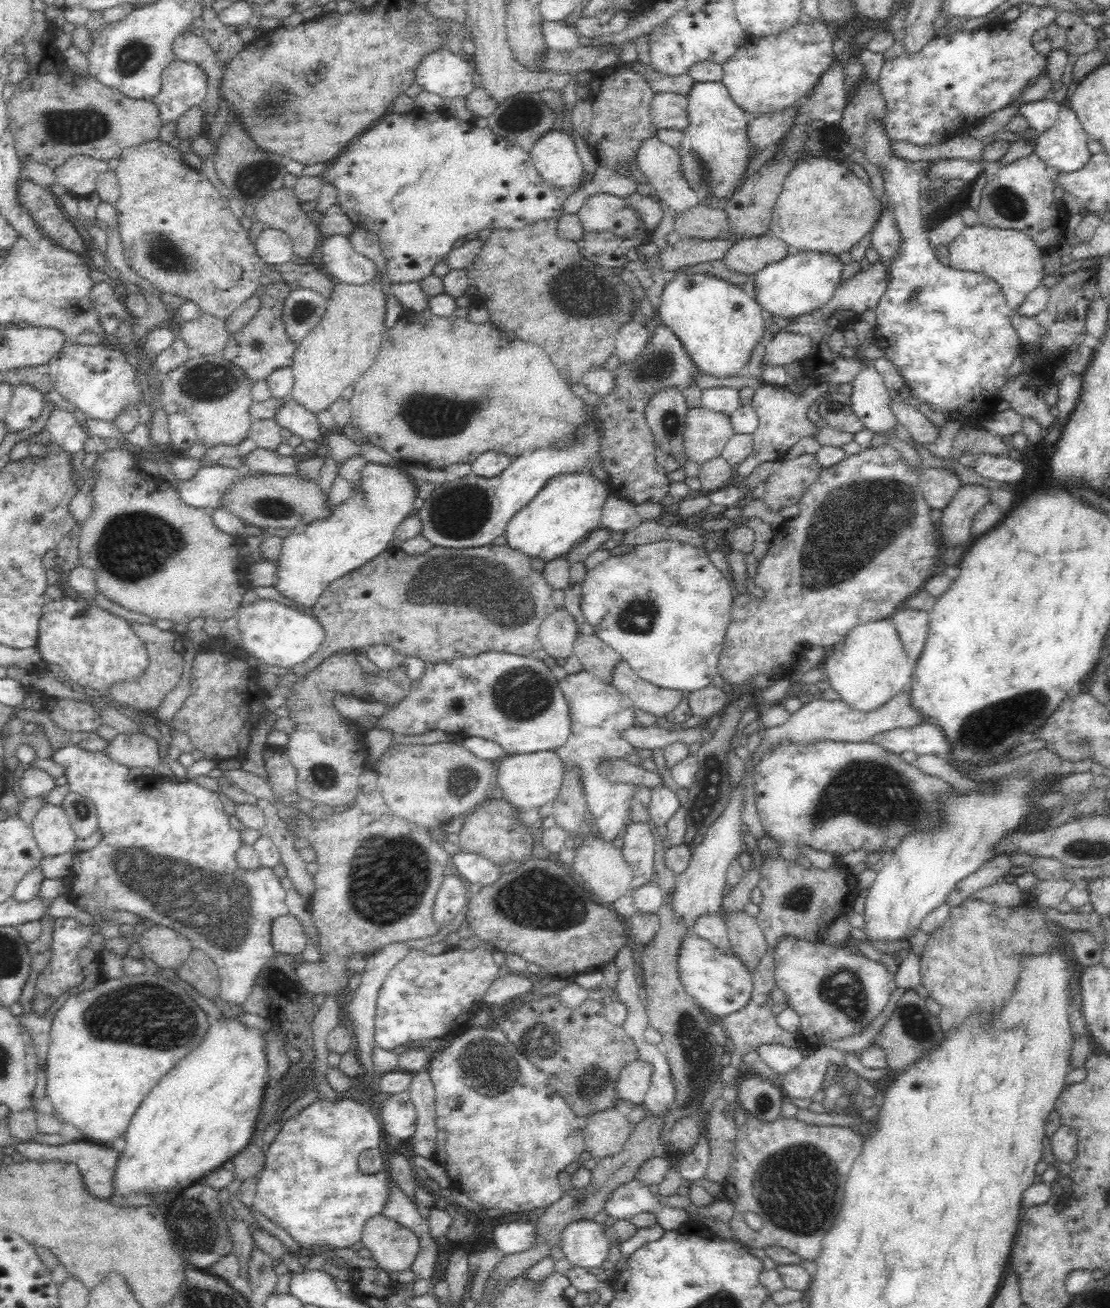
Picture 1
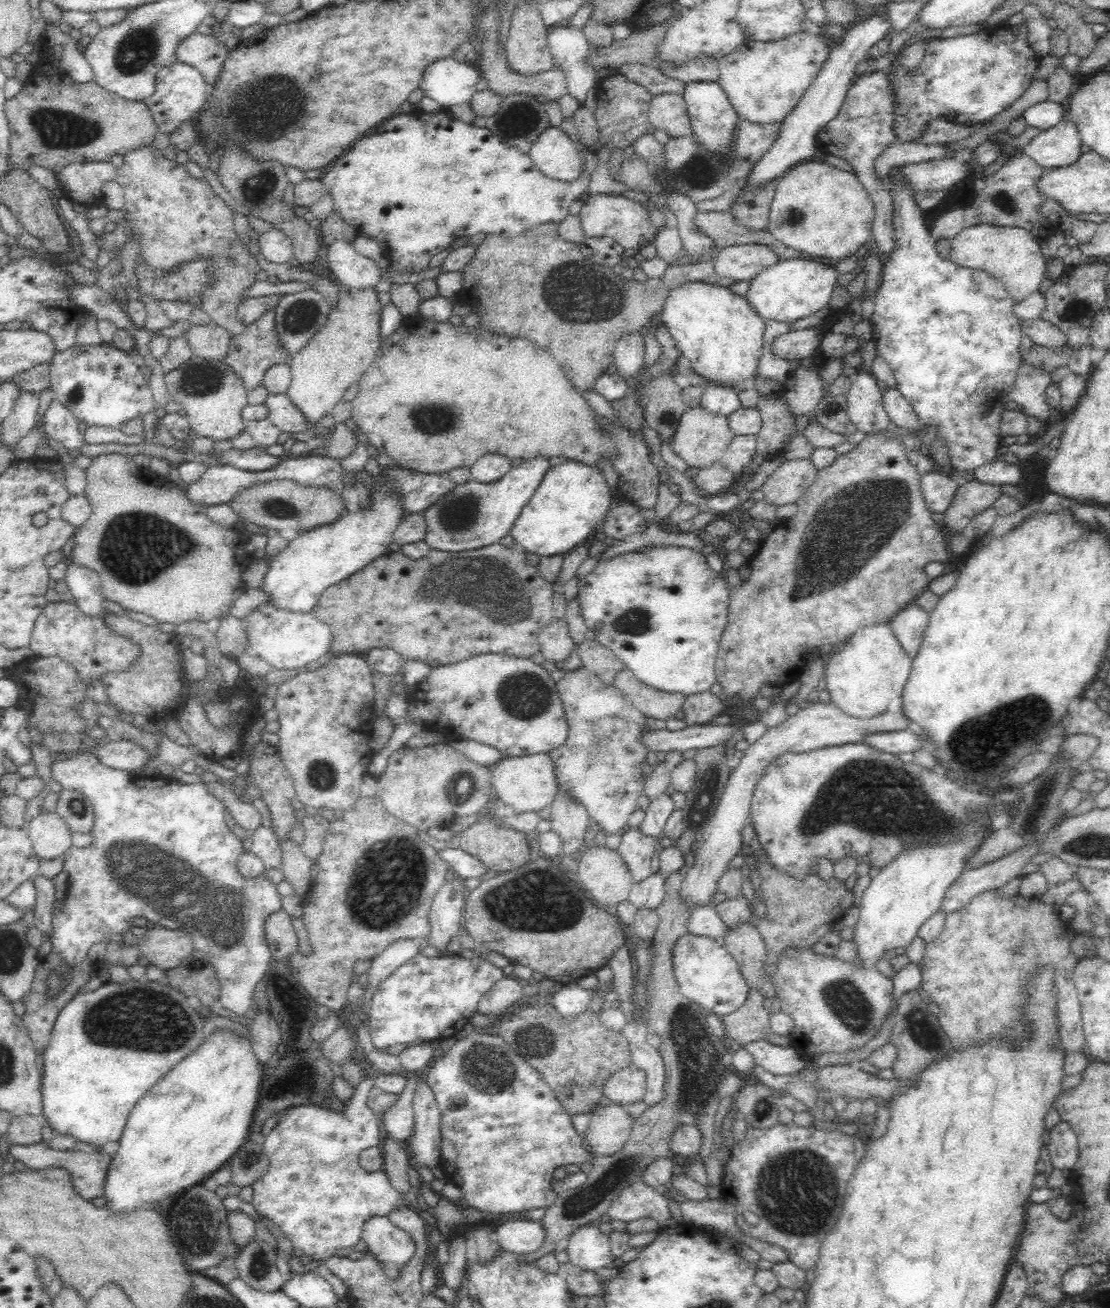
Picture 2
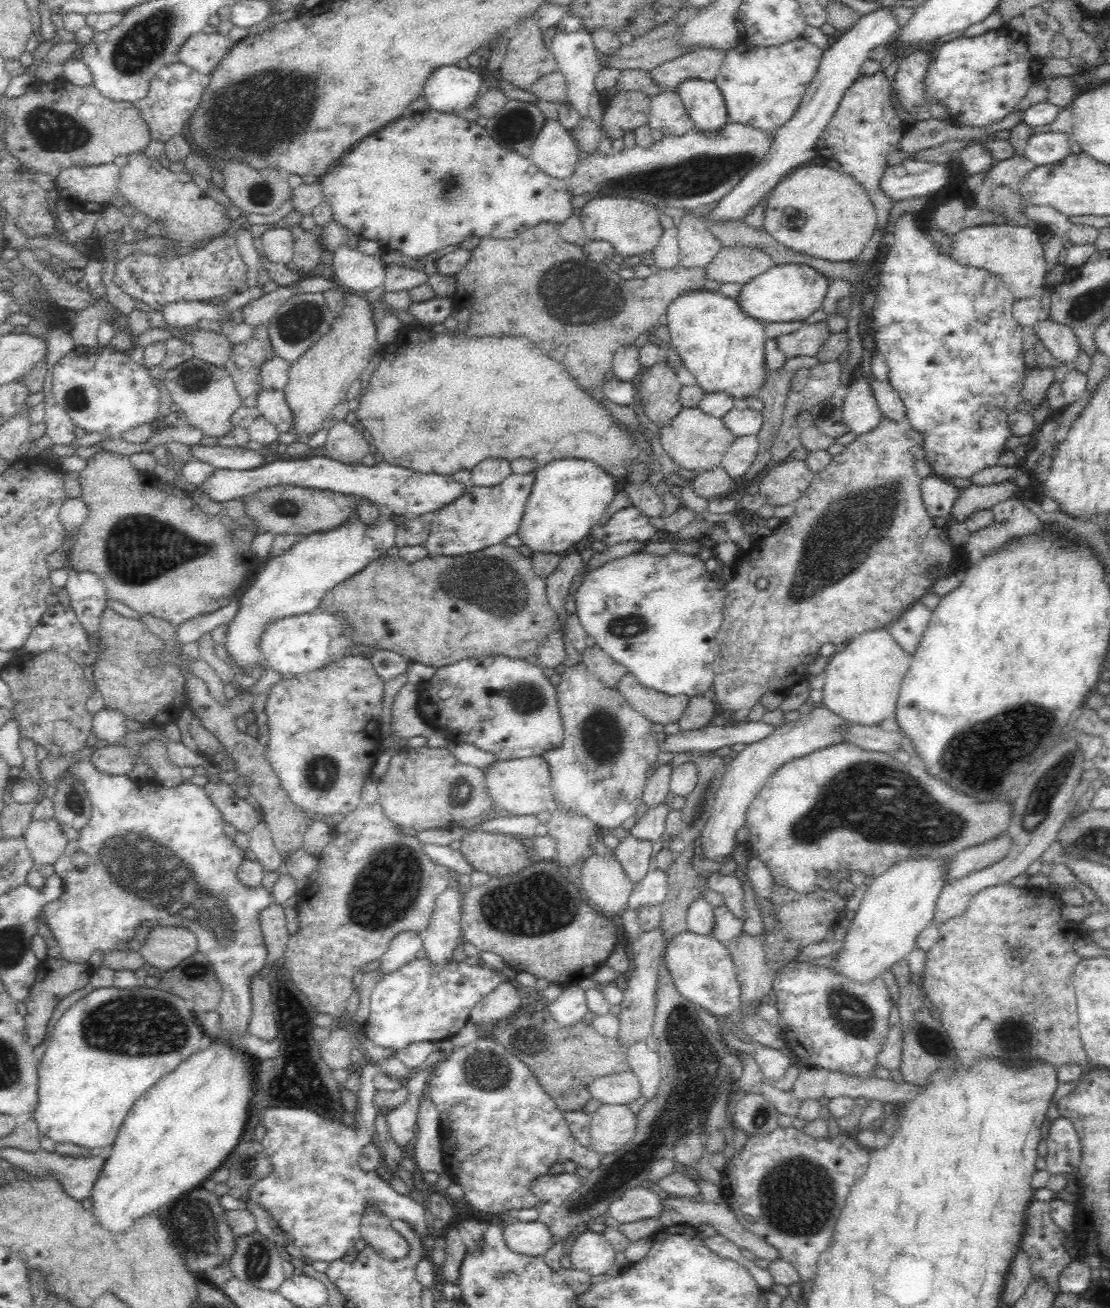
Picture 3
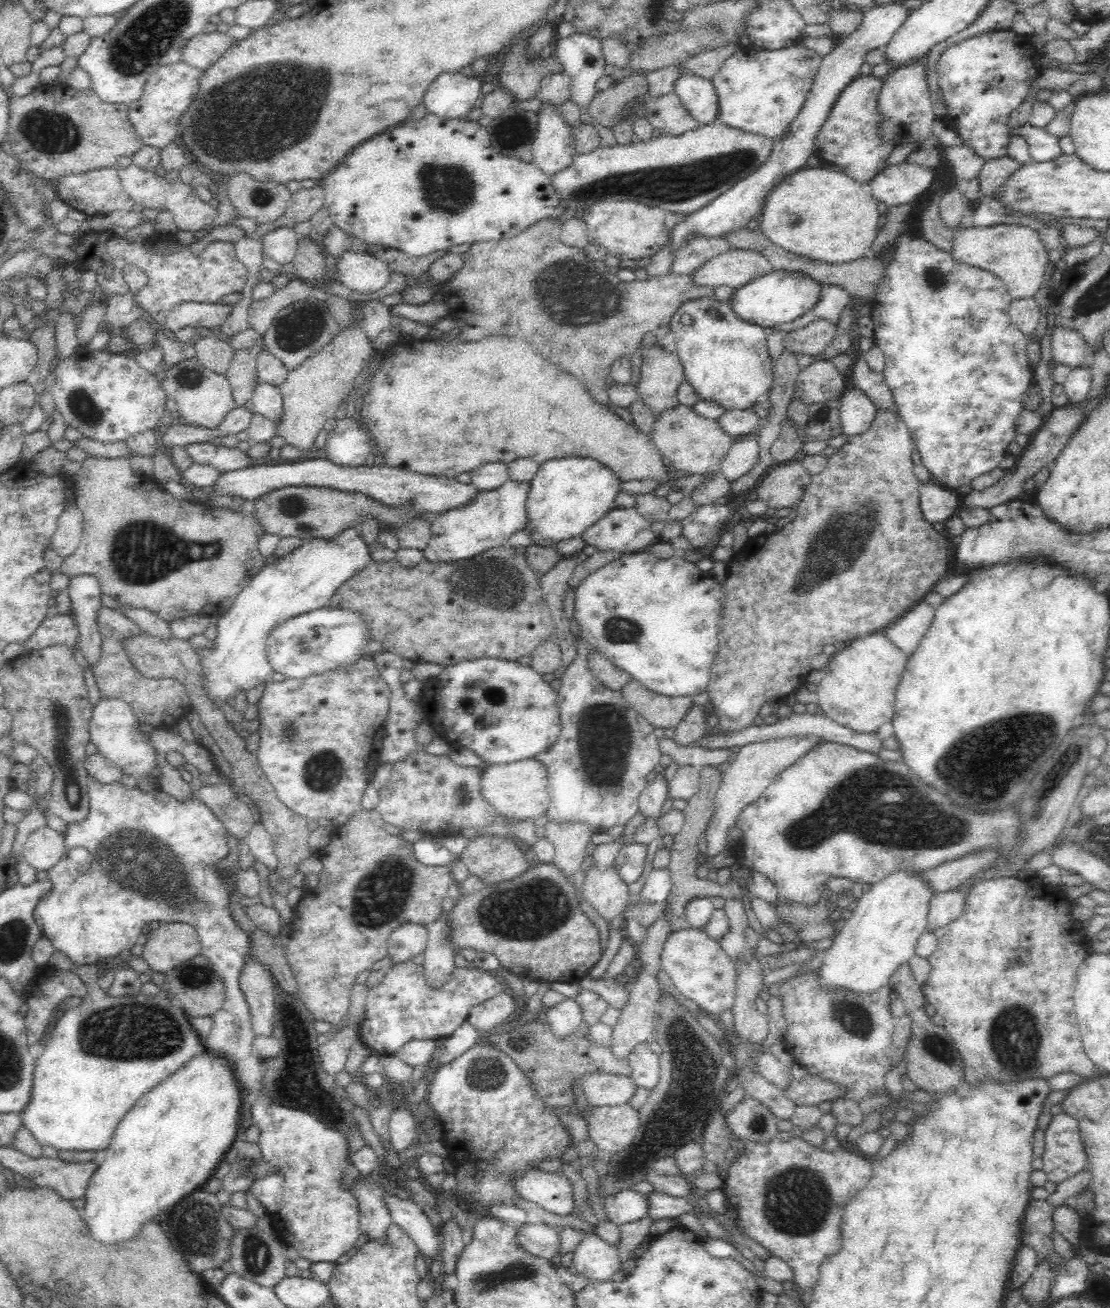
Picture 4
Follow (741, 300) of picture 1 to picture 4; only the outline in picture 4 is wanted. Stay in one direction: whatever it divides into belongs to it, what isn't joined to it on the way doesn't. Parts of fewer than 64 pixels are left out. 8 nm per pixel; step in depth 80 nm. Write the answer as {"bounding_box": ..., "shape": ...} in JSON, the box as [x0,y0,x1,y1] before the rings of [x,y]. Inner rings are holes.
{"bounding_box":[670,297,774,411],"shape":[[[702,297],[699,299],[689,300],[683,302],[678,310],[671,316],[670,330],[672,331],[673,337],[675,338],[675,352],[682,363],[684,380],[690,383],[694,387],[694,392],[698,395],[698,400],[706,402],[718,403],[722,405],[724,411],[731,410],[746,410],[751,409],[758,401],[762,401],[768,397],[769,390],[772,388],[774,382],[773,373],[773,360],[771,359],[768,347],[767,347],[767,334],[764,329],[756,324],[746,323],[746,321],[740,319],[728,302],[719,302],[714,297]]]}

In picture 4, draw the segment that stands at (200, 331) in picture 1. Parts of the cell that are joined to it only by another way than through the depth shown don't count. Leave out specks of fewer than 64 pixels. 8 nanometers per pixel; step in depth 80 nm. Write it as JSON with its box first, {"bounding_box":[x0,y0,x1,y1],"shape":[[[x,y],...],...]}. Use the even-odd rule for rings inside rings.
{"bounding_box":[192,336,234,375],"shape":[[[208,336],[196,337],[192,341],[196,349],[195,357],[202,367],[220,375],[226,375],[234,349],[226,341]]]}

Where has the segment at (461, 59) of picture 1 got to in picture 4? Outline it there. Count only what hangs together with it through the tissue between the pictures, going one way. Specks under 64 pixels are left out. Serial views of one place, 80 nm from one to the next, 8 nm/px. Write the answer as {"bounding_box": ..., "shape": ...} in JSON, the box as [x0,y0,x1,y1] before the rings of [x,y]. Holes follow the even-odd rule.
{"bounding_box":[423,73,482,119],"shape":[[[462,73],[441,74],[430,84],[430,88],[424,95],[423,102],[428,113],[435,114],[443,119],[464,119],[473,109],[478,96],[480,96],[480,87],[482,82],[479,76],[468,77]]]}

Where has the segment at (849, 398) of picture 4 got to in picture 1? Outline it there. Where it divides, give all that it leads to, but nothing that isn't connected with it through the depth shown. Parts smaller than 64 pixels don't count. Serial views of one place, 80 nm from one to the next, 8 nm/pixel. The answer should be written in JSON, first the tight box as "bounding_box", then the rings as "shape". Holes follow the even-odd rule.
{"bounding_box":[850,366,898,433],"shape":[[[864,366],[851,385],[850,406],[863,429],[881,433],[895,428],[898,423],[890,411],[891,390],[886,388],[874,366]]]}

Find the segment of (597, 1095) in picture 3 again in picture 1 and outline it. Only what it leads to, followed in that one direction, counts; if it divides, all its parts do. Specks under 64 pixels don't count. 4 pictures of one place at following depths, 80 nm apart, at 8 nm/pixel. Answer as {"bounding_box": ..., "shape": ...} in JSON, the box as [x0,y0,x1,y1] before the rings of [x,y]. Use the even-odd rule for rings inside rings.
{"bounding_box":[614,1061,650,1105],"shape":[[[642,1061],[629,1062],[618,1074],[618,1082],[614,1084],[617,1098],[640,1105],[645,1098],[650,1084],[650,1063]]]}

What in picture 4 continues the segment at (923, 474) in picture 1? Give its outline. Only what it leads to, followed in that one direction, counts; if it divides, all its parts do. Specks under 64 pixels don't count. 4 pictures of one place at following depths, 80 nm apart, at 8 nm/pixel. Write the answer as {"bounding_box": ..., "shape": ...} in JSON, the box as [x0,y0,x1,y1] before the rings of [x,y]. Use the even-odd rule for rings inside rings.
{"bounding_box":[919,480,958,525],"shape":[[[930,480],[919,486],[919,503],[922,517],[933,525],[957,514],[958,494]]]}

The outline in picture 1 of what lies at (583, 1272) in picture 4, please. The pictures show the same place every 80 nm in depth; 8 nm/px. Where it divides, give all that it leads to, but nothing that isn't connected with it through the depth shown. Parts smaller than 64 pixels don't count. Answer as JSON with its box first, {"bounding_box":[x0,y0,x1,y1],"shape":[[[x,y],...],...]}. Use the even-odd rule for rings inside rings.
{"bounding_box":[558,1220,611,1268],"shape":[[[577,1220],[562,1229],[562,1242],[558,1245],[564,1252],[569,1266],[589,1268],[602,1267],[611,1249],[611,1241],[594,1220]]]}

